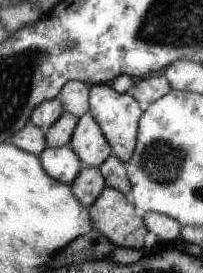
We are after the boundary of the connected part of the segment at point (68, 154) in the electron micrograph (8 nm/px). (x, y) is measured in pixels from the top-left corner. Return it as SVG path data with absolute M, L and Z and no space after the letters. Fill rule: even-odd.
M69 145L61 147L47 146L39 154L39 158L46 172L63 183L72 184L84 168L78 154Z

